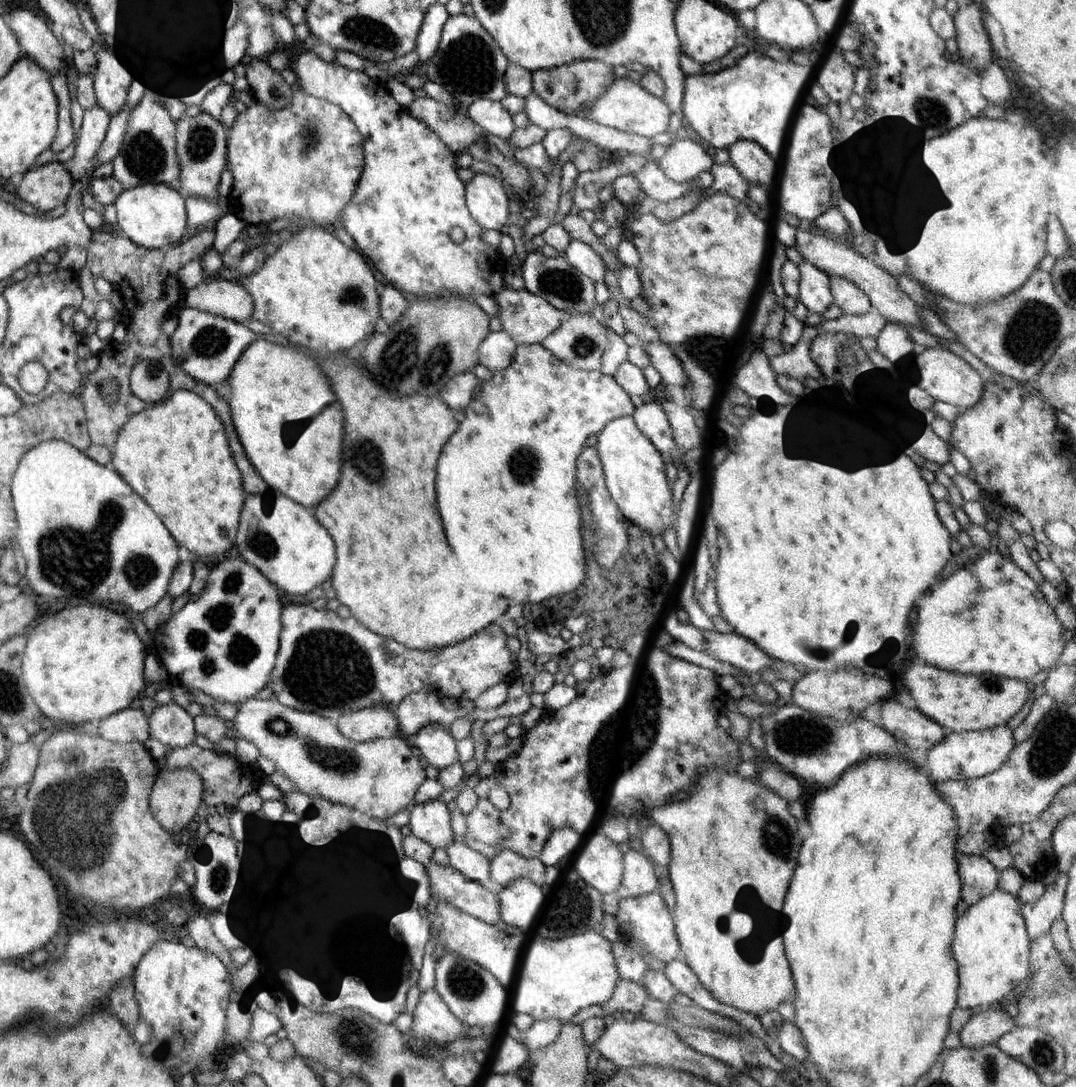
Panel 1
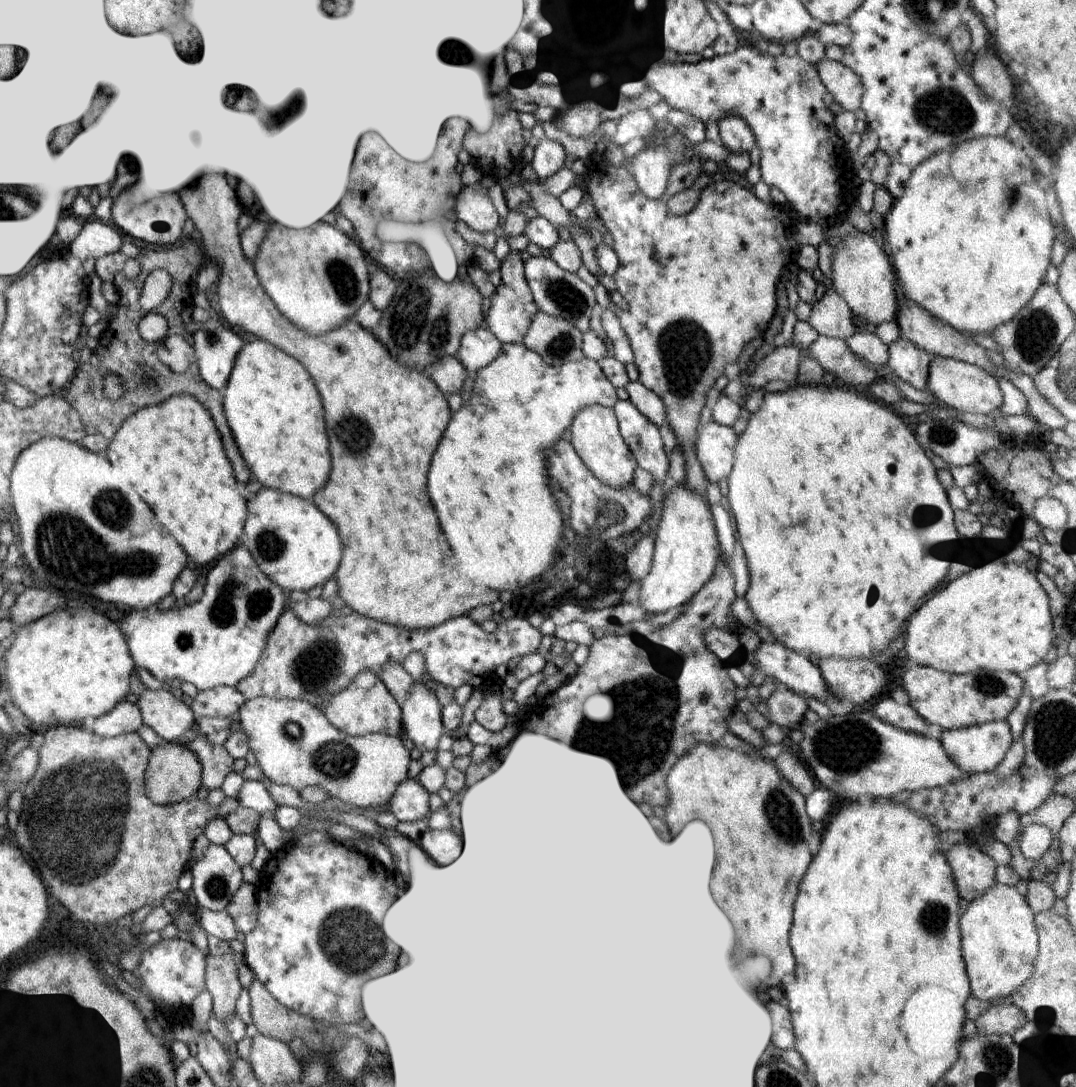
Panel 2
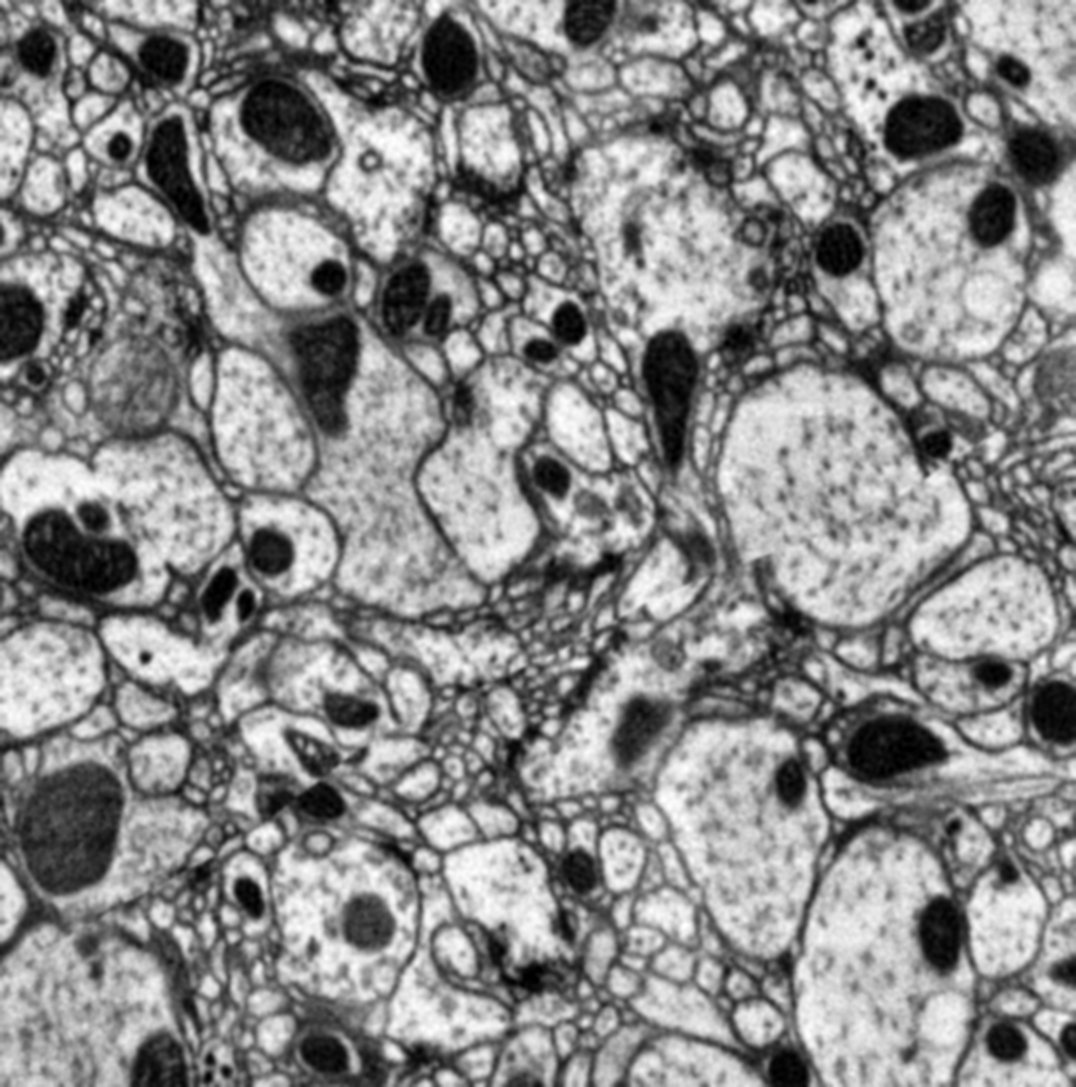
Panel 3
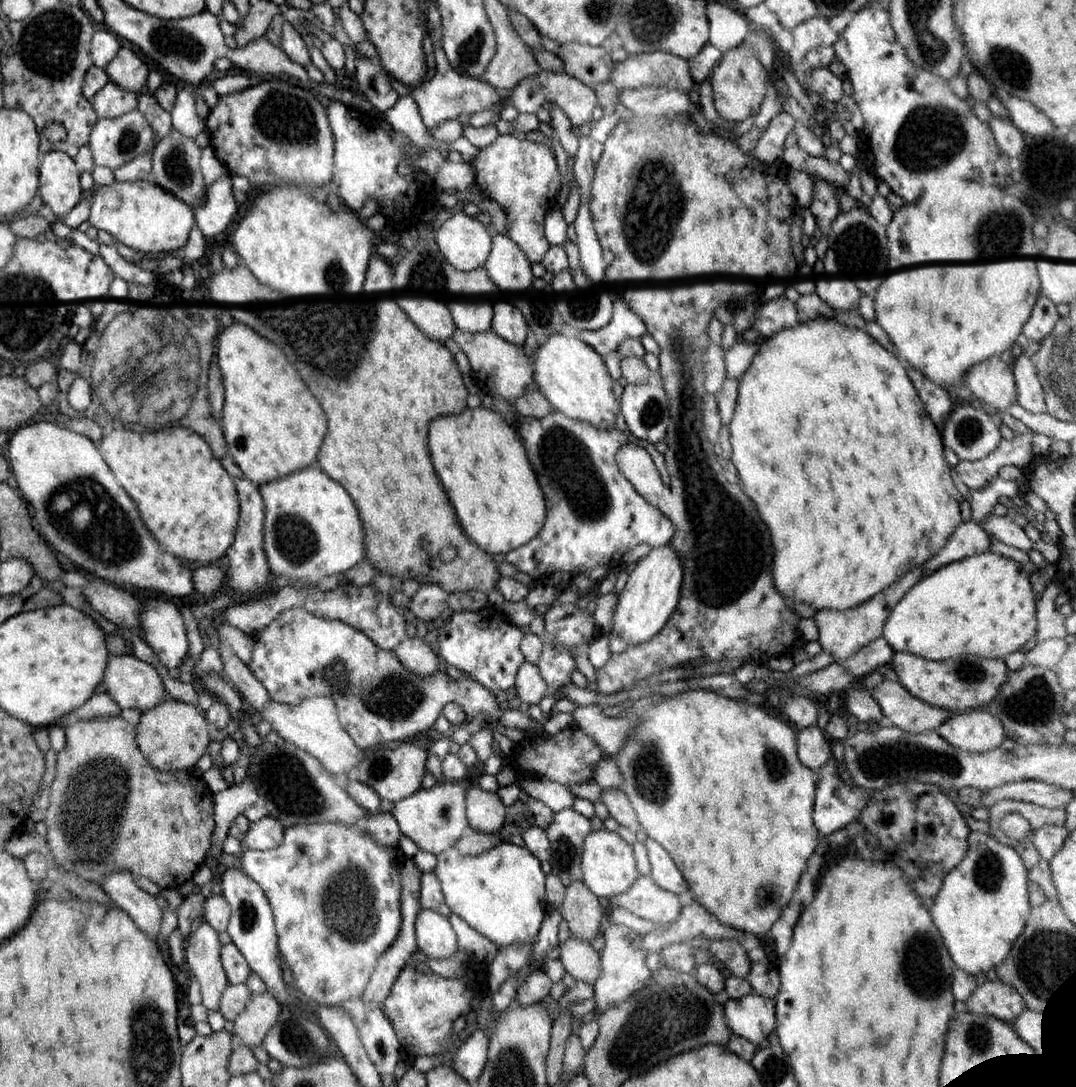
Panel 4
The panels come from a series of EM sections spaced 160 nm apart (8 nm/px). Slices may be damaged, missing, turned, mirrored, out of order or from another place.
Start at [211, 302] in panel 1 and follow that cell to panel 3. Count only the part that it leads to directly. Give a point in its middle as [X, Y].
[375, 419]

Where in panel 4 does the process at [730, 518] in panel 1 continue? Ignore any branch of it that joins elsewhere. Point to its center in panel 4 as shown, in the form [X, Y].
[834, 446]

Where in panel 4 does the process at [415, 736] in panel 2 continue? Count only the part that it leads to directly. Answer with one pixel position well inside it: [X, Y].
[417, 655]

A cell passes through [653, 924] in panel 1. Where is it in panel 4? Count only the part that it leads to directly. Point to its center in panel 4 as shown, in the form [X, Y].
[644, 898]

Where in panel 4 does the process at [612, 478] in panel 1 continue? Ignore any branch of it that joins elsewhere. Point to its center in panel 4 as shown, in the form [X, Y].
[576, 381]

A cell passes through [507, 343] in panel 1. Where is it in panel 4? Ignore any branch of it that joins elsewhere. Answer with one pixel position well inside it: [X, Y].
[472, 312]

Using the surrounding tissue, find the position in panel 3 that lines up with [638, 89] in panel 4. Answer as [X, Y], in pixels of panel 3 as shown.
[625, 86]

